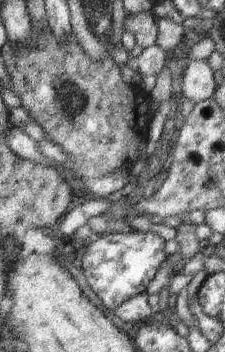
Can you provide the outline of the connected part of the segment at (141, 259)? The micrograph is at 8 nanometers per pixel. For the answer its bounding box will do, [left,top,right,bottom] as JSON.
[82,230,168,310]

